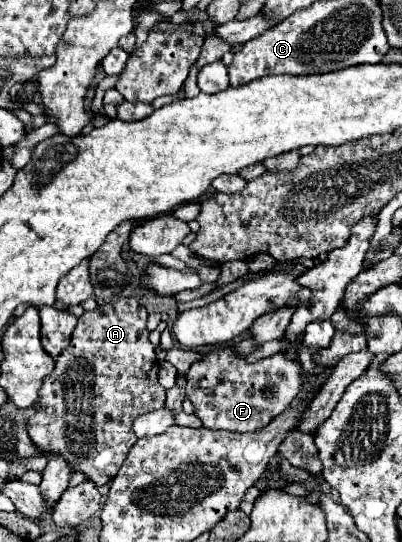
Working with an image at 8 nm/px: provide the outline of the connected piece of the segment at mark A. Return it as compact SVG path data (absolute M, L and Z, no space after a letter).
M128 296L128 298L120 298L118 302L114 304L100 304L96 310L92 312L84 312L80 318L78 318L78 324L72 332L72 340L70 340L70 346L56 358L56 368L54 372L46 378L44 386L42 386L42 398L40 398L40 404L38 404L38 414L32 416L28 420L28 434L32 438L32 442L42 448L44 452L50 452L50 454L66 454L66 458L70 458L70 462L76 464L76 470L88 474L90 480L96 482L96 486L102 486L106 482L110 482L116 472L120 470L120 466L124 464L130 448L136 444L136 434L132 432L132 422L142 416L142 414L148 414L148 412L154 412L158 408L164 406L164 400L166 400L166 390L160 386L158 382L158 358L156 358L156 352L154 352L154 346L150 342L150 330L146 328L146 318L148 318L148 312L142 304L138 304L136 298Z

